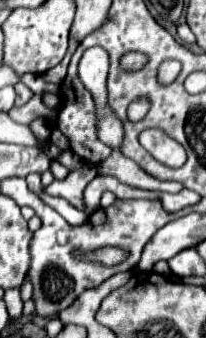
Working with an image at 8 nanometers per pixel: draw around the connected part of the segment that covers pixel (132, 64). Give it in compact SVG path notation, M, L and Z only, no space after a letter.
M128 52L128 54L124 54L122 60L120 60L122 70L132 70L132 72L142 70L146 64L148 64L148 58L146 58L146 54L142 54L142 52Z

